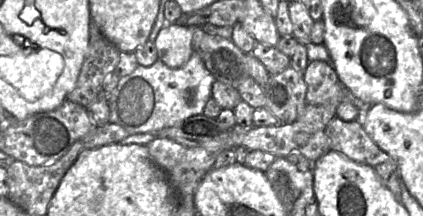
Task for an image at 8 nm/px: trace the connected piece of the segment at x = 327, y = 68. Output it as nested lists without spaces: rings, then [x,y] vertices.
[[[316,60],[309,62],[303,78],[307,85],[308,104],[322,105],[345,89],[331,62]]]

